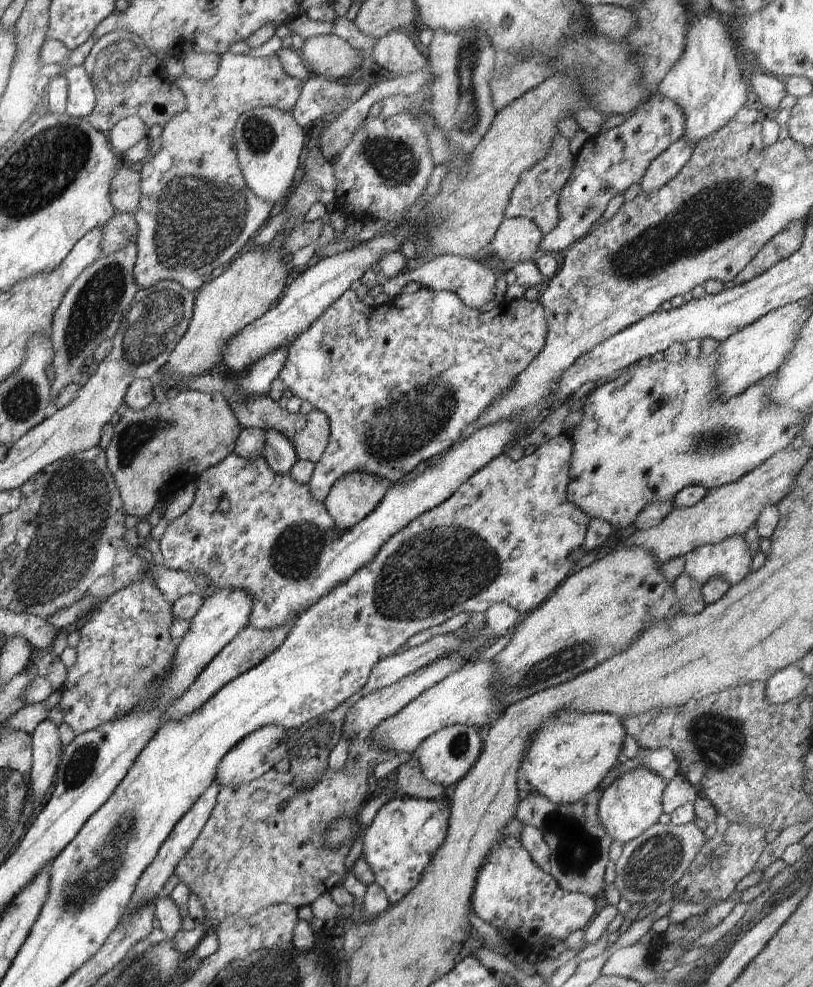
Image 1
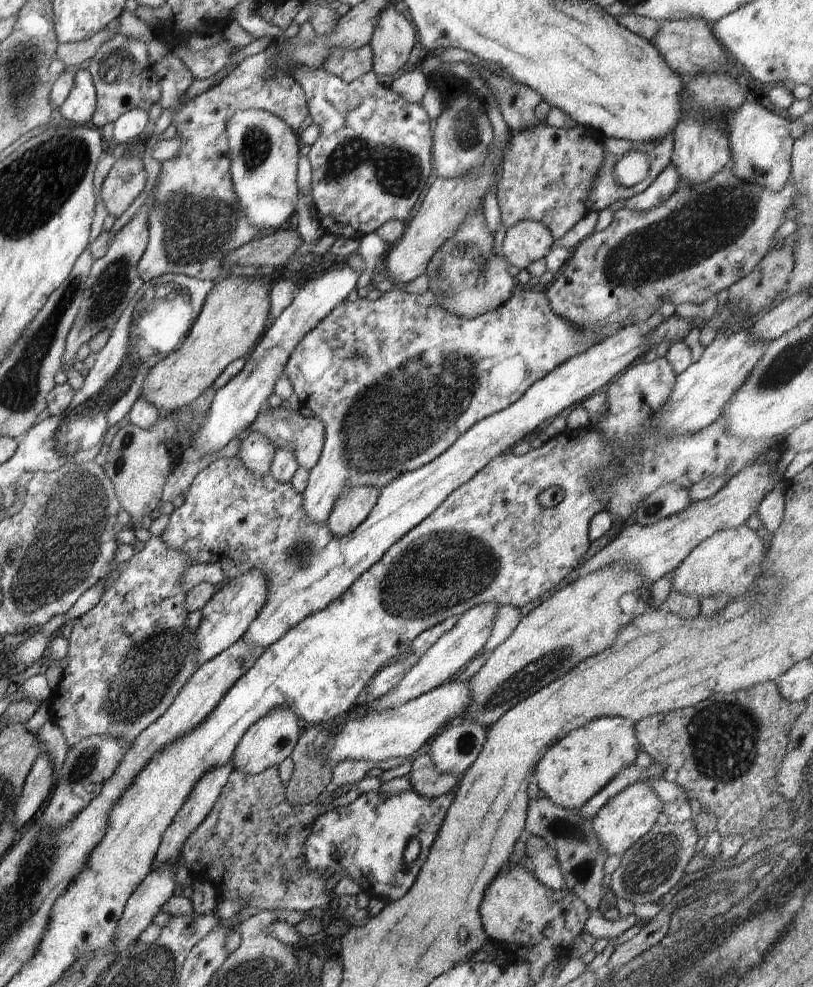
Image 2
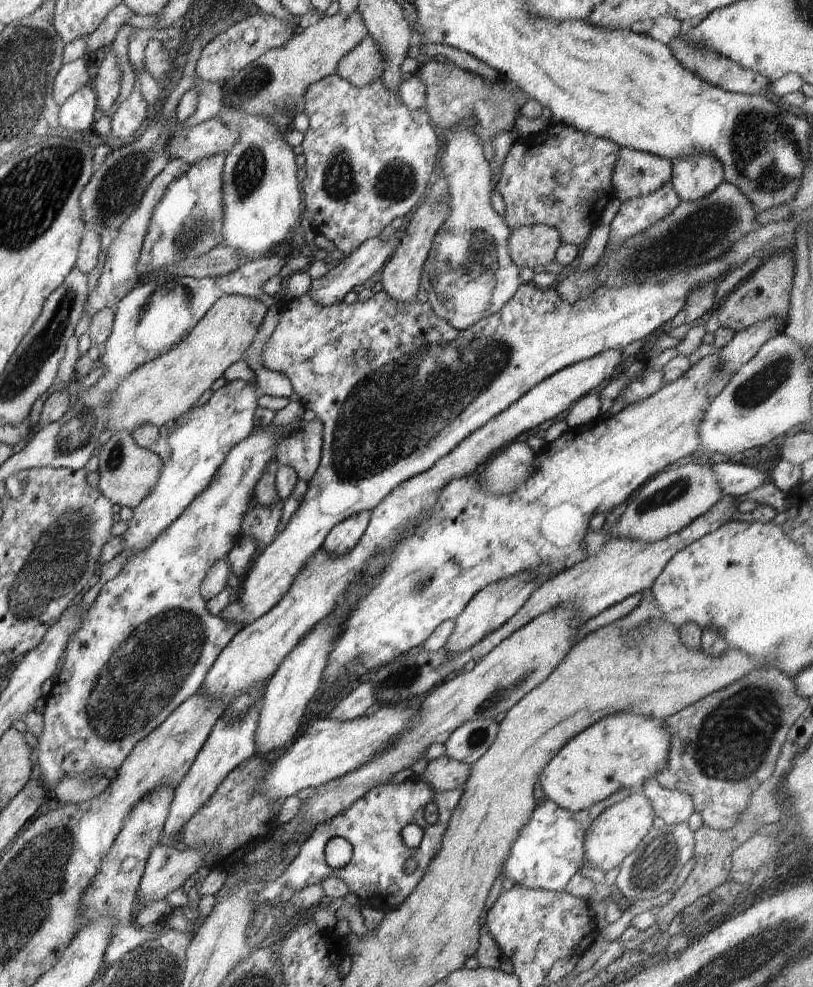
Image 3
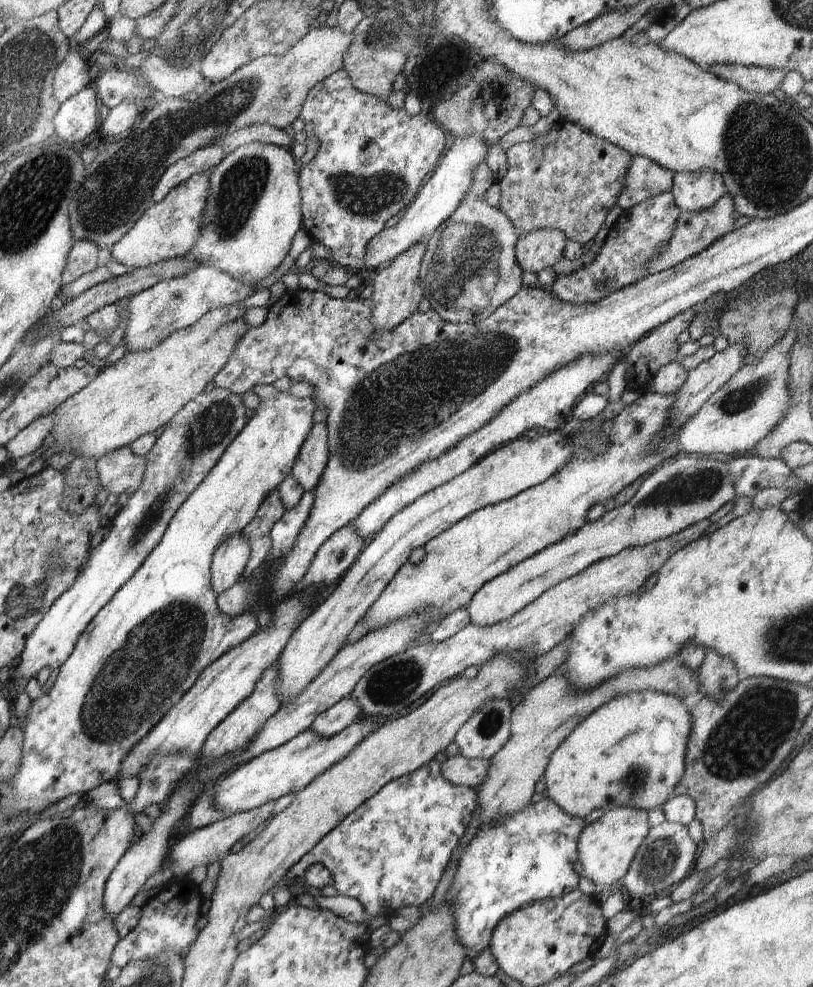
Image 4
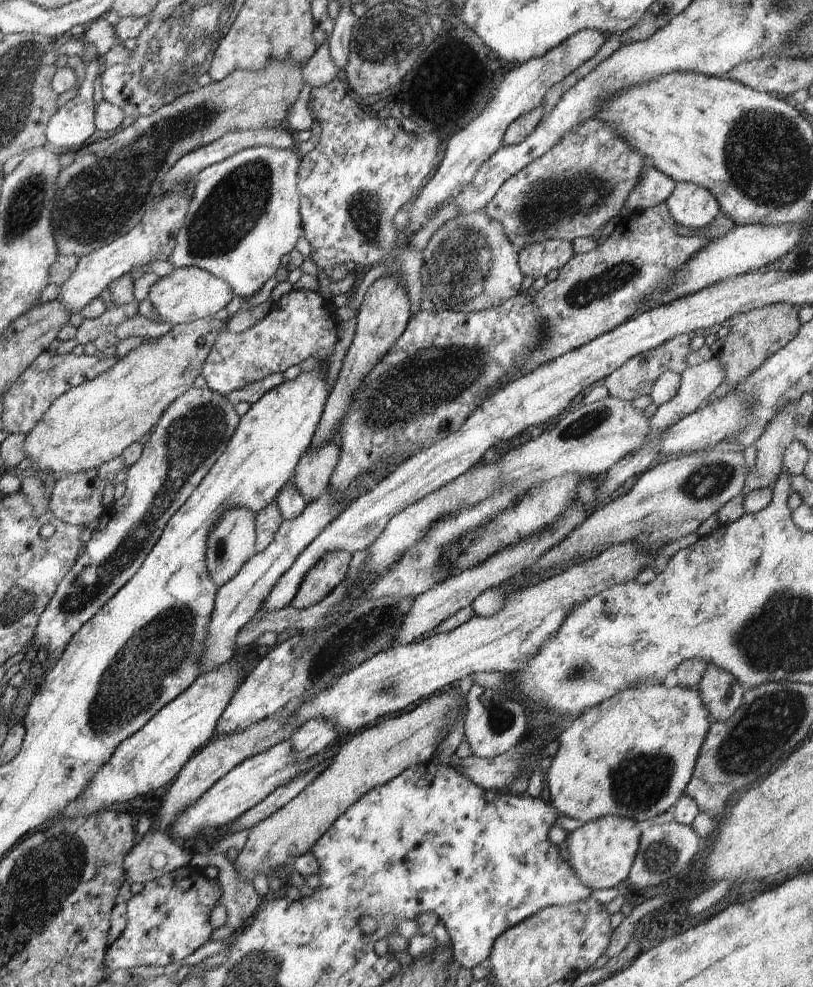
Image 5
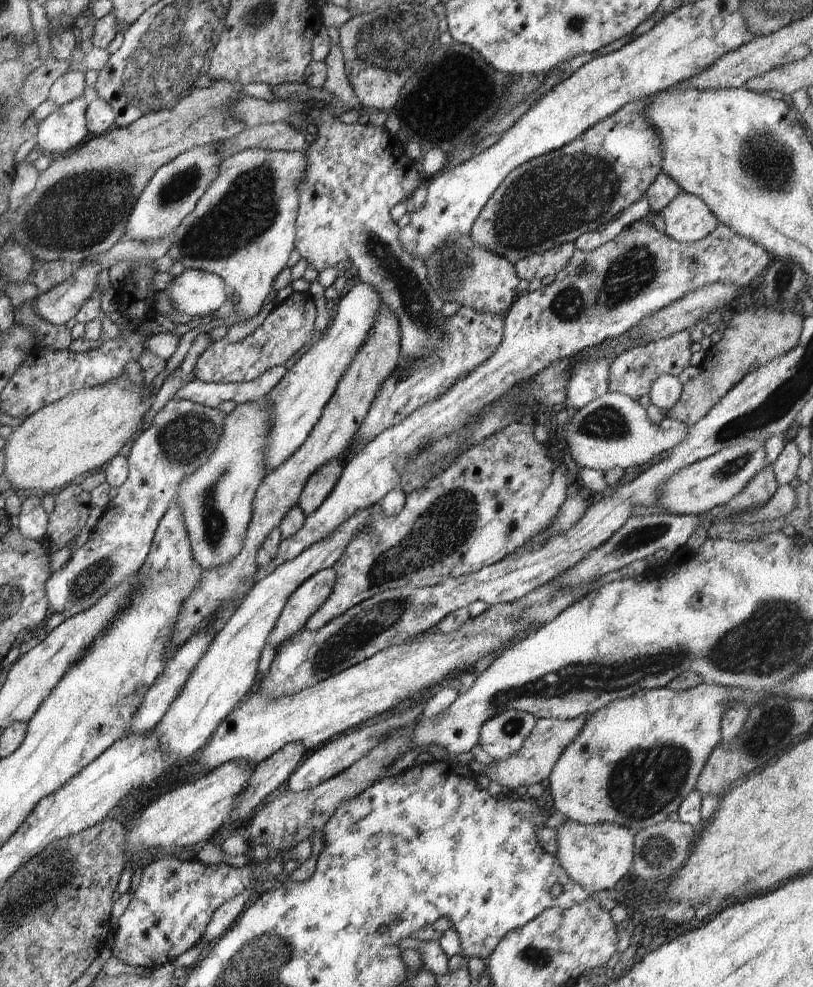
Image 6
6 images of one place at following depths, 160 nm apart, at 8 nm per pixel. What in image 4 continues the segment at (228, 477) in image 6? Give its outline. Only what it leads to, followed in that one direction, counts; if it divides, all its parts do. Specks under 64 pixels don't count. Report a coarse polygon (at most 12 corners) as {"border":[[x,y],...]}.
{"border":[[229,536],[213,554],[211,587],[220,594],[243,579],[249,540]]}

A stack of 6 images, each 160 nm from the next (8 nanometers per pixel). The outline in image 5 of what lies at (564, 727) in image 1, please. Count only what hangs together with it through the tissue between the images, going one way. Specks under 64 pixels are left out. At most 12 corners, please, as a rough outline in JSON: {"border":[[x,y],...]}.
{"border":[[632,686],[558,734],[551,804],[664,814],[710,730],[697,688]]}

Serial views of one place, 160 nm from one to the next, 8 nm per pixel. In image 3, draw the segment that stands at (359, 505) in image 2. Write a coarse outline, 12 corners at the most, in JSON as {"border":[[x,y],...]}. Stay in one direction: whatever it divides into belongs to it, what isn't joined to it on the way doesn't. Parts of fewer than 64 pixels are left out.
{"border":[[371,511],[335,524],[322,549],[344,554],[368,528]]}

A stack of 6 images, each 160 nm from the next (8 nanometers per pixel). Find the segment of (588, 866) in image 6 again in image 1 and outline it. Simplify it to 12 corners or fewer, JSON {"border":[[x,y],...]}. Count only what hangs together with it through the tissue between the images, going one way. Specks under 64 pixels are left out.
{"border":[[640,765],[597,804],[611,840],[625,845],[658,823],[667,783]]}

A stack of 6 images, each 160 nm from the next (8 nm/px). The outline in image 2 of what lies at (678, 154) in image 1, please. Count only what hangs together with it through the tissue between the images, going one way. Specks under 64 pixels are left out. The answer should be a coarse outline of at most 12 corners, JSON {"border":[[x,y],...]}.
{"border":[[671,162],[644,192],[625,206],[656,208],[673,194],[681,179]]}

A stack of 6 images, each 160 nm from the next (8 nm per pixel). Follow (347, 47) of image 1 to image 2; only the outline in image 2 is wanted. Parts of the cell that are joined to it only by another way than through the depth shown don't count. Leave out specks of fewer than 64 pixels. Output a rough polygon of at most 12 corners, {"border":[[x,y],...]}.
{"border":[[370,45],[334,47],[321,68],[349,83],[372,71]]}

